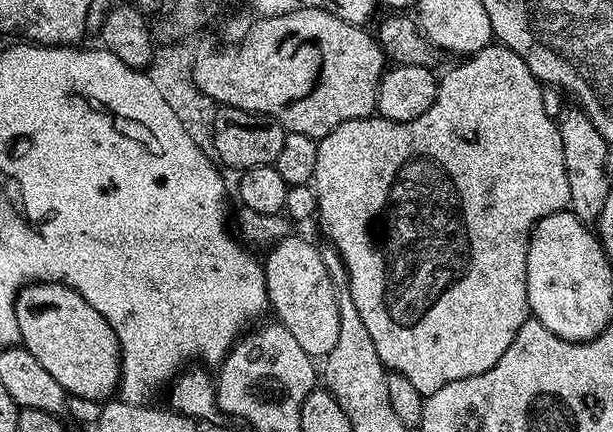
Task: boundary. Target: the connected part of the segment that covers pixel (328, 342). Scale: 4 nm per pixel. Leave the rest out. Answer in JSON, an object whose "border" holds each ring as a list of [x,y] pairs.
{"border":[[[289,236],[275,243],[264,258],[266,272],[266,291],[270,301],[269,309],[274,310],[277,321],[288,332],[292,332],[296,344],[308,352],[315,360],[325,359],[340,333],[340,308],[338,307],[338,290],[324,268],[321,249],[313,246],[306,238]]]}

